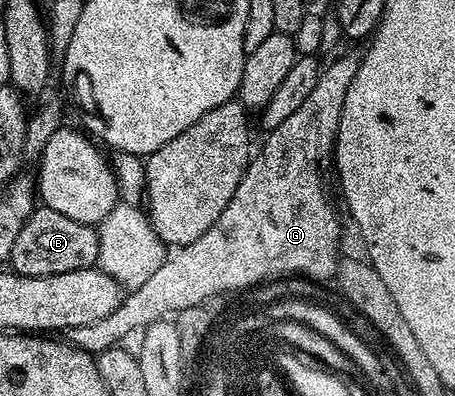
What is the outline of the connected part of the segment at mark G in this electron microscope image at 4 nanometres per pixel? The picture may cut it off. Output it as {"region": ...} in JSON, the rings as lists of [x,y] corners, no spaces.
{"region":[[[345,53],[342,57],[334,56],[328,66],[322,68],[319,79],[312,89],[311,95],[303,99],[299,108],[288,119],[283,119],[279,127],[268,130],[261,150],[252,154],[249,166],[245,168],[243,179],[239,179],[239,187],[235,187],[235,195],[231,195],[231,203],[223,207],[223,215],[215,219],[215,223],[195,243],[182,245],[170,252],[165,261],[143,283],[143,287],[126,292],[121,298],[121,305],[107,315],[107,319],[95,319],[95,323],[87,323],[83,327],[68,330],[67,340],[70,345],[85,349],[94,355],[105,349],[114,348],[132,329],[144,330],[153,321],[160,321],[170,315],[178,315],[211,296],[224,293],[240,293],[248,291],[255,285],[278,277],[308,277],[318,283],[329,283],[336,278],[338,264],[342,260],[341,253],[341,221],[337,218],[337,209],[325,190],[325,181],[321,178],[321,168],[325,160],[332,158],[337,143],[339,119],[343,115],[343,99],[347,99],[347,87],[355,80],[355,71],[359,71],[361,57],[358,54]]]}

